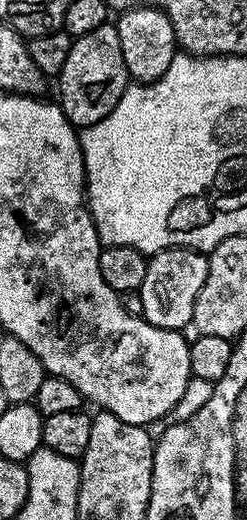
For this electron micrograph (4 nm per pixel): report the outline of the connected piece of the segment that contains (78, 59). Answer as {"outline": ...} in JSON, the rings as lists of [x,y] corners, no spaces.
{"outline":[[[112,22],[103,24],[99,29],[91,29],[91,33],[83,33],[74,38],[71,53],[67,53],[67,61],[59,76],[61,96],[59,102],[69,122],[78,129],[90,127],[95,121],[107,117],[111,109],[123,97],[131,80],[127,73],[127,65],[123,65],[123,49],[119,49],[119,33]]]}

